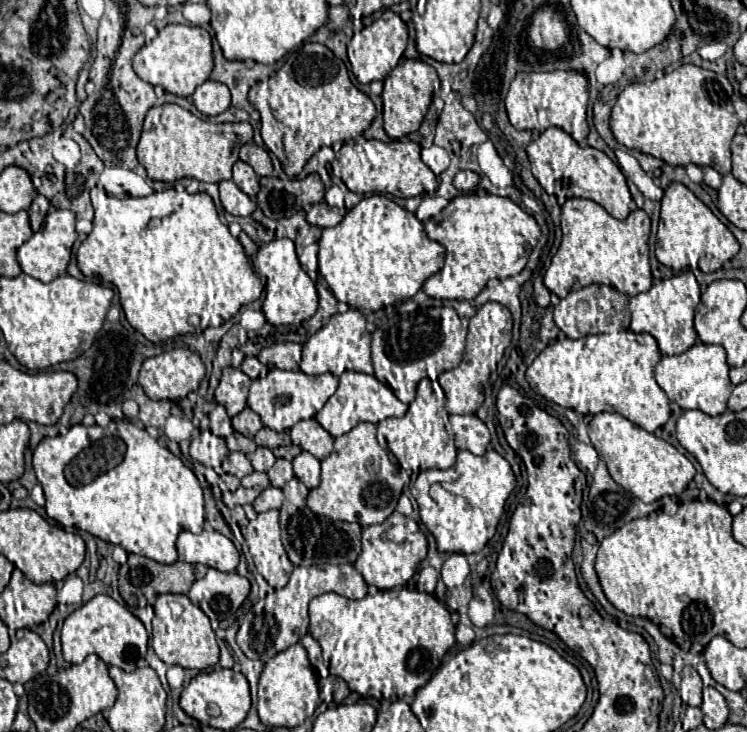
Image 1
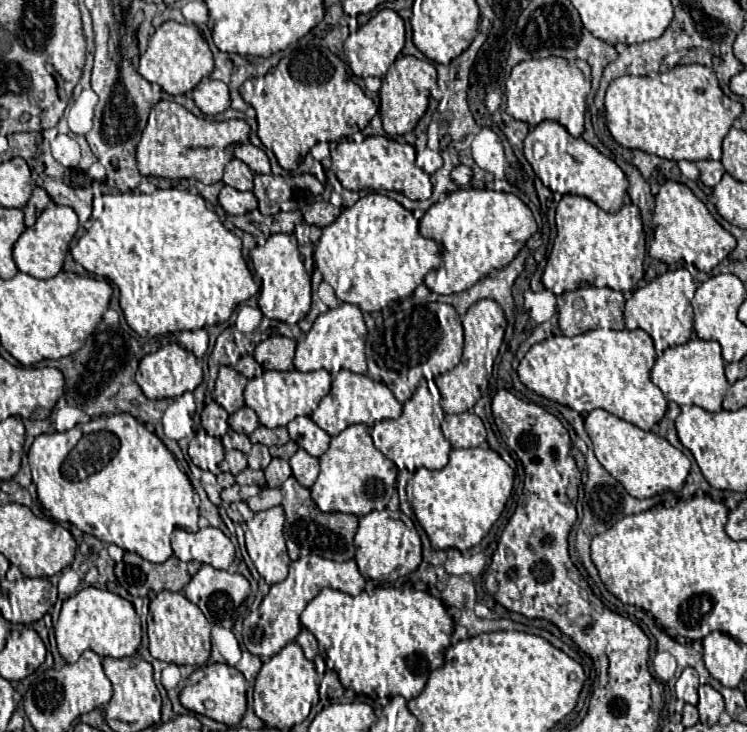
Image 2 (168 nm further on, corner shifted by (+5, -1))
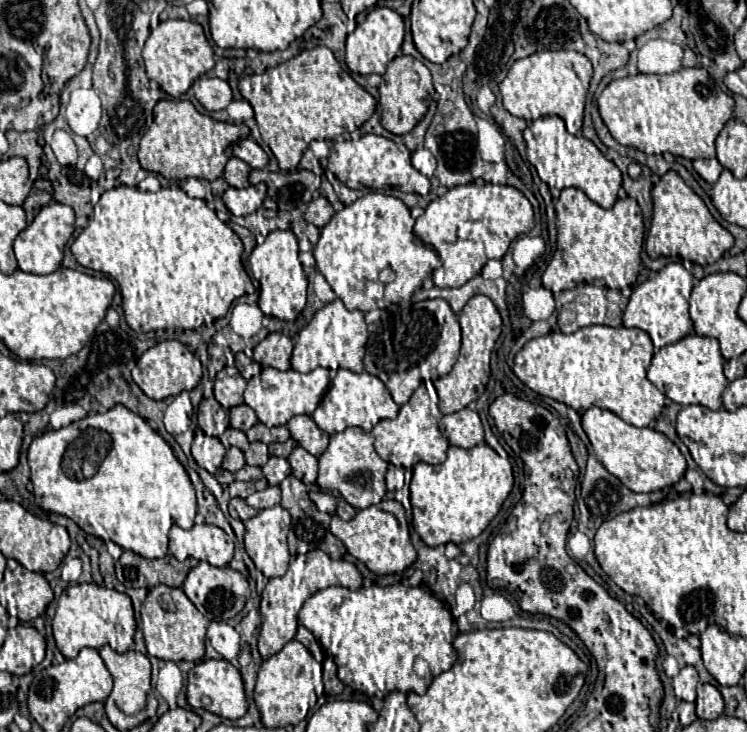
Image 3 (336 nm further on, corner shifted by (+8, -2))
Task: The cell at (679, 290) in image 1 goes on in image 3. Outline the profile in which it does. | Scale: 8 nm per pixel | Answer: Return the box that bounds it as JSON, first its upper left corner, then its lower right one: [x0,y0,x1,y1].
[624,262,694,350]

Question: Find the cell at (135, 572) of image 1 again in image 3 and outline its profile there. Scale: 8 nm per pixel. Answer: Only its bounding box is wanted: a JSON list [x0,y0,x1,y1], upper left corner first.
[115,552,191,588]

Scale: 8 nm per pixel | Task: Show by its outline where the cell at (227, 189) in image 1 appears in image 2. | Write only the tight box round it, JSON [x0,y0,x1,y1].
[219,185,257,215]

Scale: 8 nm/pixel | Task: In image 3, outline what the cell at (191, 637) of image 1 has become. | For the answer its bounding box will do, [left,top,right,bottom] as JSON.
[141,584,208,662]

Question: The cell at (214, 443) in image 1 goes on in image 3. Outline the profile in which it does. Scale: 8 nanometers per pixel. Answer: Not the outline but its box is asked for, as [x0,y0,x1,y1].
[191,427,226,474]

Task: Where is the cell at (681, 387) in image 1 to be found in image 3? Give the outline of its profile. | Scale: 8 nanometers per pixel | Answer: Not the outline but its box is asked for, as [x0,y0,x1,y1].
[648,334,728,410]

